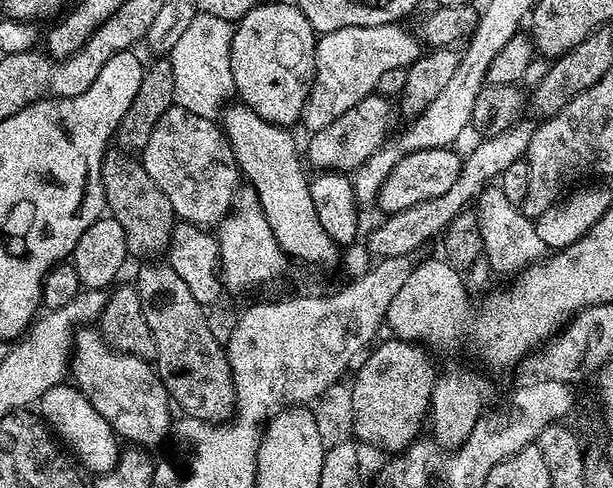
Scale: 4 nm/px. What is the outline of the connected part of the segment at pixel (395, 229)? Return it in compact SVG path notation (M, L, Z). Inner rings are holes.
M522 118L513 124L503 134L482 139L482 144L468 157L464 157L459 178L447 189L447 194L439 198L427 198L415 206L402 212L394 212L384 217L385 221L374 230L367 241L367 248L374 257L408 256L416 253L416 248L444 233L445 228L455 218L455 214L466 211L476 201L477 193L490 182L496 181L511 162L522 159L528 153L529 143L533 137L534 121Z

